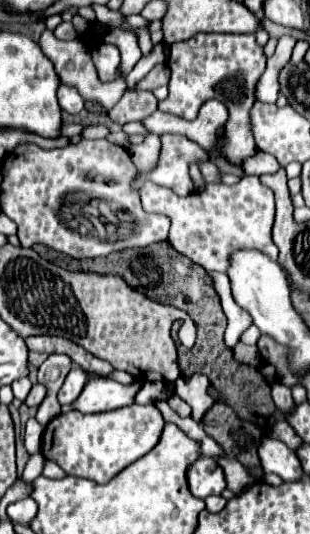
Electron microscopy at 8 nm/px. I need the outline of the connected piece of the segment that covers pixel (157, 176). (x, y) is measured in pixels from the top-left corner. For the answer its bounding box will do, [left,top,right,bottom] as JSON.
[133,135,209,197]

